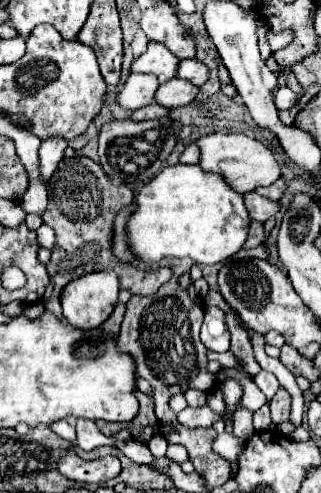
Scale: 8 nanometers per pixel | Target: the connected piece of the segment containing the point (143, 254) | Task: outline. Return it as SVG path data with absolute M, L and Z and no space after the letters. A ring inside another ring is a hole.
M175 164L163 168L157 178L143 184L135 196L137 210L127 222L129 246L137 258L147 266L161 262L163 258L191 258L195 264L219 264L237 254L249 236L249 212L243 202L243 194L235 192L225 178L215 172L205 172L199 164Z

